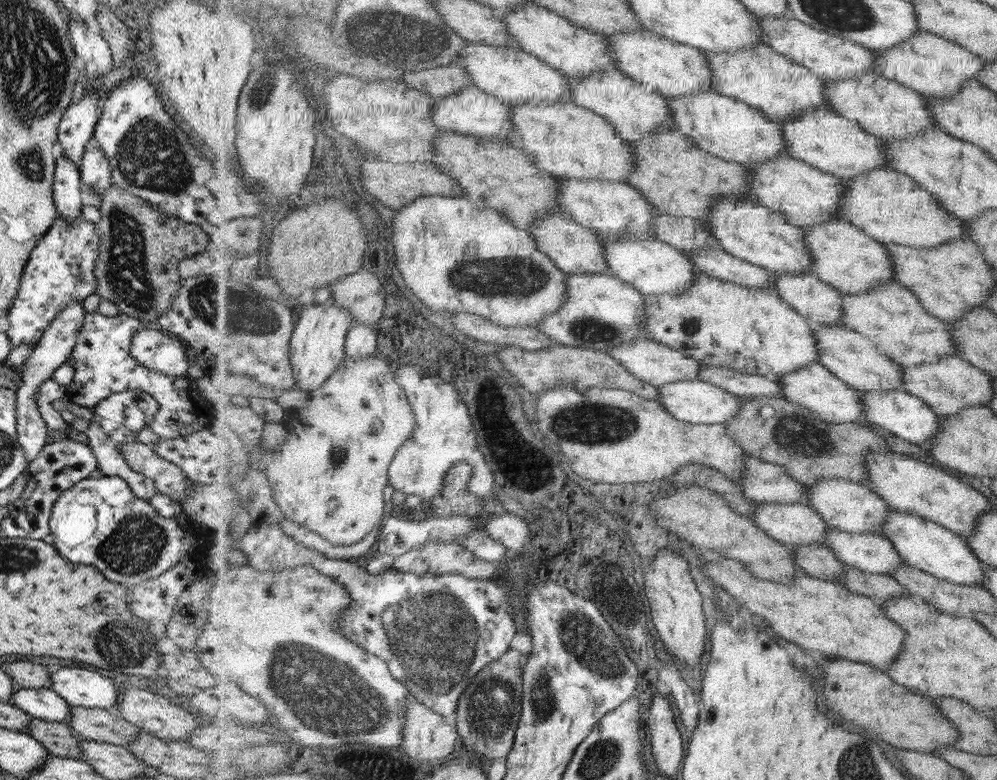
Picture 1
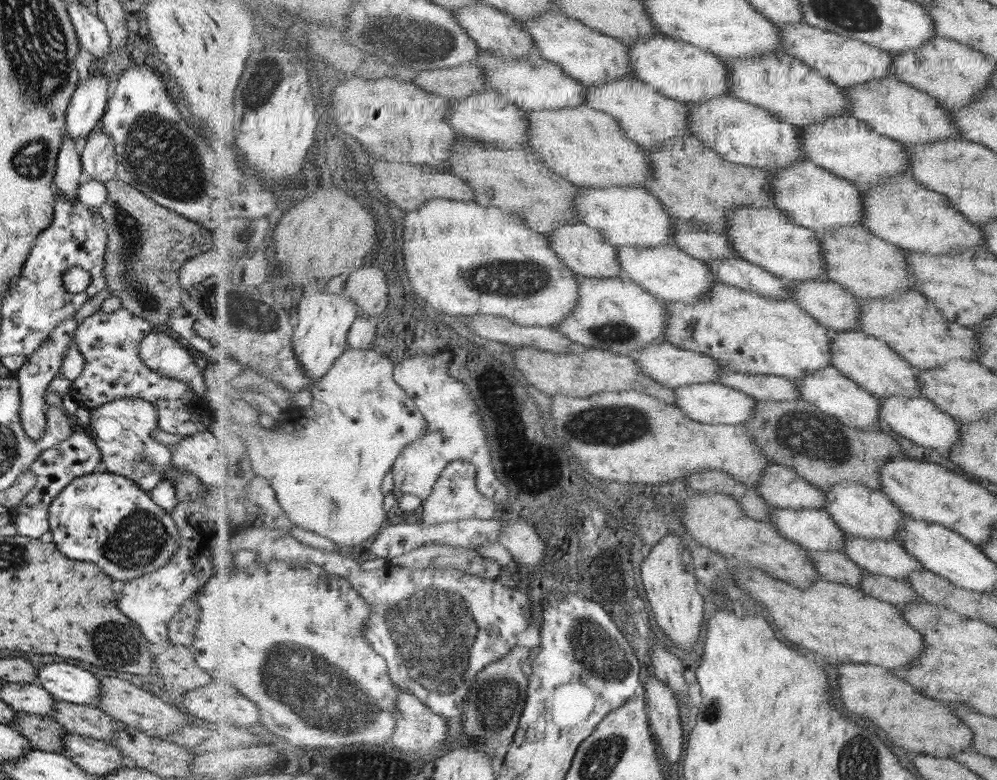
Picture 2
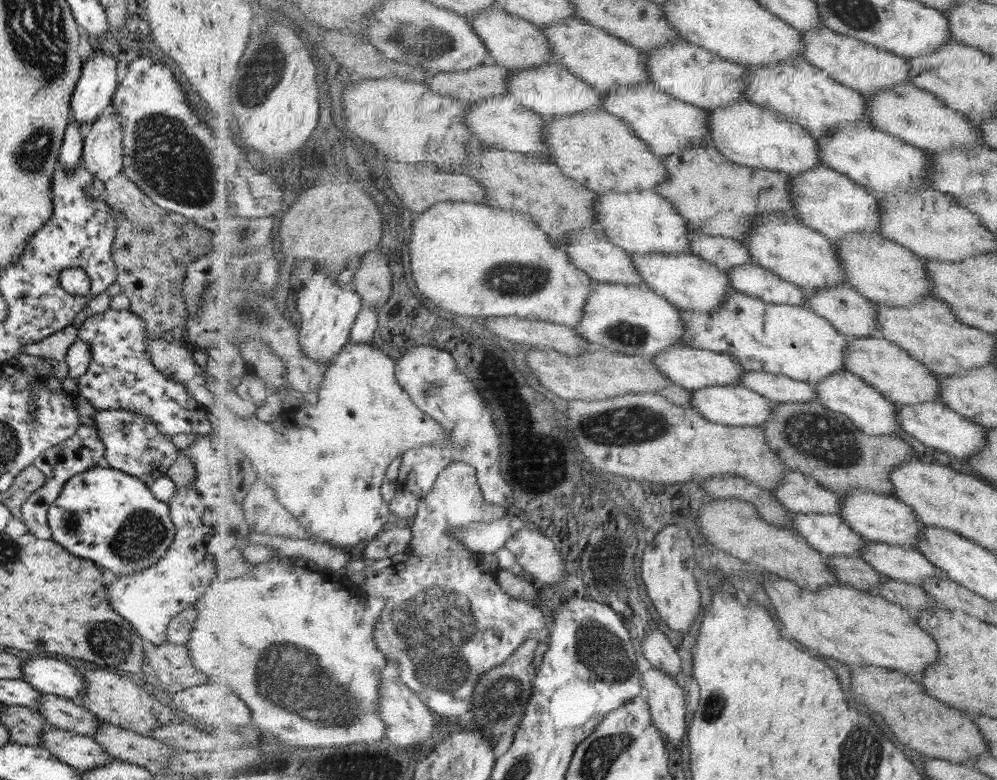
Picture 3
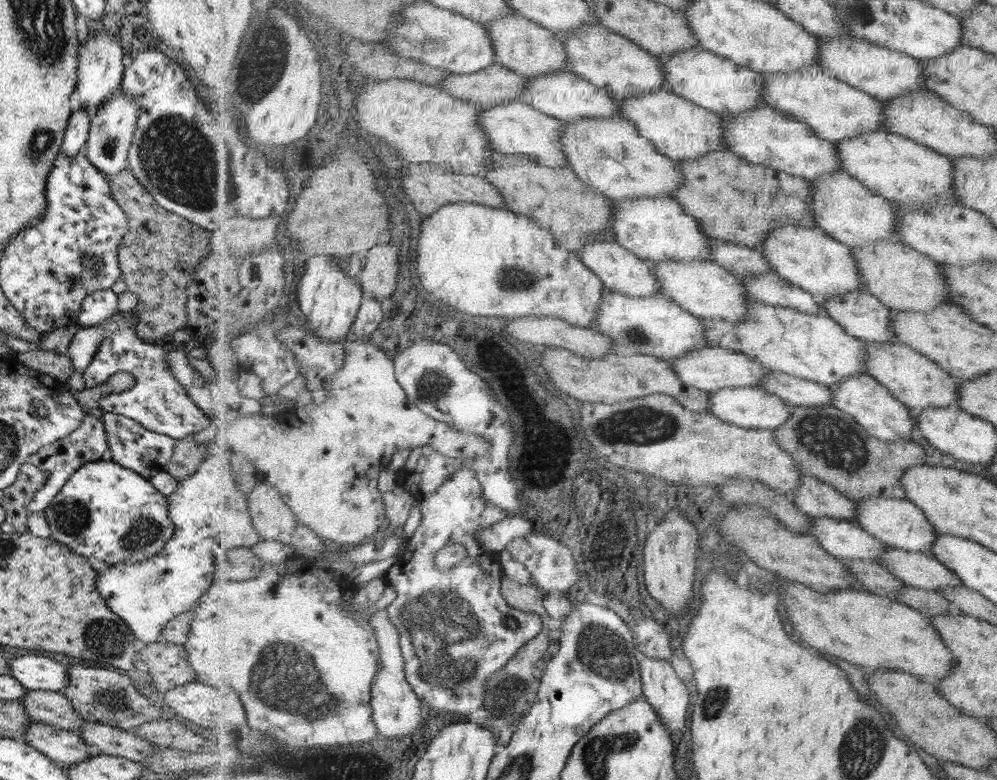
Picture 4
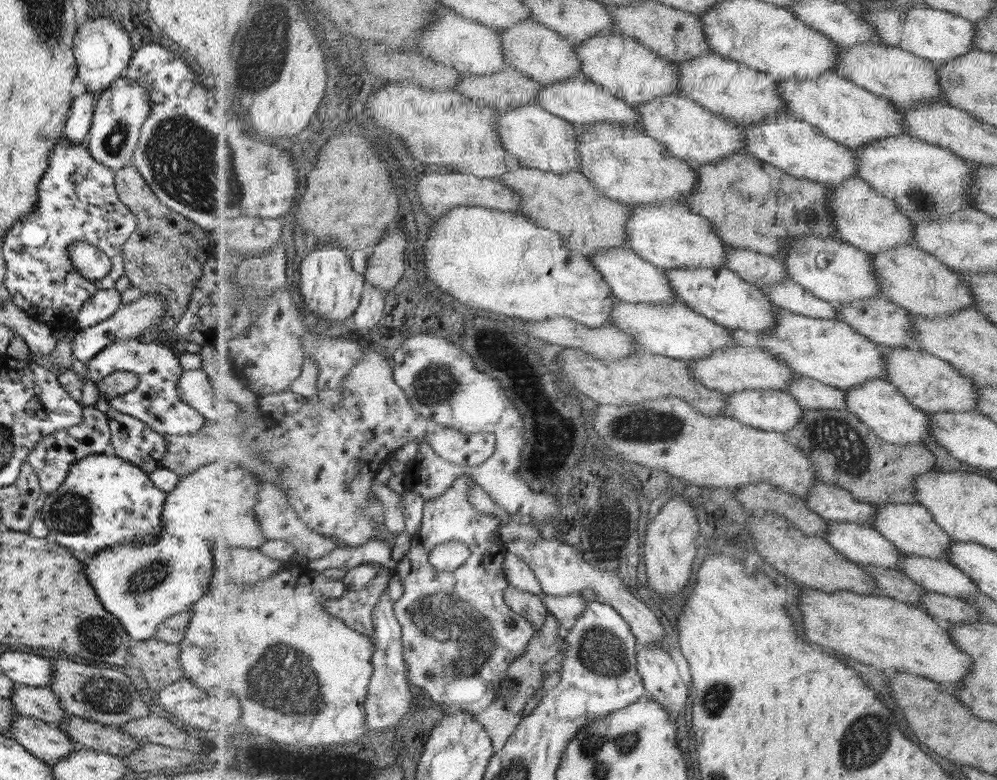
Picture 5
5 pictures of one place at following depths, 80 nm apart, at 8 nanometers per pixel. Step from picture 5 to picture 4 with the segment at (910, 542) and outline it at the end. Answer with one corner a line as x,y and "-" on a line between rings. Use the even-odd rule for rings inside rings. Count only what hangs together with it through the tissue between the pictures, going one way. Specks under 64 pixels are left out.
883,496
866,497
857,503
857,517
859,523
868,533
887,544
889,548
901,549
909,552
929,554
933,545
937,543
936,526
925,516
919,506
907,499
893,499

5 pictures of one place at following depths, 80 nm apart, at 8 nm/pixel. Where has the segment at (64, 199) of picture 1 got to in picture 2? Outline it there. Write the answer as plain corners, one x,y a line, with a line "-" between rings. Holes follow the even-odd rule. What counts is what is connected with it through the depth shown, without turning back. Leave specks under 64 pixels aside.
62,138
62,142
59,151
56,155
56,167
54,170
53,177
53,190
58,195
61,195
64,199
72,201
76,199
76,192
79,182
82,181
83,177
79,174
82,170
80,165
79,152
76,151
75,142
69,140
69,138

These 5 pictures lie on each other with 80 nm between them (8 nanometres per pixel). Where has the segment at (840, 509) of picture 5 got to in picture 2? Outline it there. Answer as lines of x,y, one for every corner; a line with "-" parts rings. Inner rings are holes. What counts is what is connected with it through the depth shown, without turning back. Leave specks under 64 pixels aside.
770,463
756,491
767,504
779,509
825,510
825,491
807,482
788,465

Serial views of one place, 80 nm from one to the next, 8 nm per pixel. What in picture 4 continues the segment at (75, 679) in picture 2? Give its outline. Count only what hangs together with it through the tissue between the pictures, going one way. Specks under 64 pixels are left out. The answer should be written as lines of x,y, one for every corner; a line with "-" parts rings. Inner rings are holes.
42,655
12,656
8,675
25,689
62,692
67,684
66,667

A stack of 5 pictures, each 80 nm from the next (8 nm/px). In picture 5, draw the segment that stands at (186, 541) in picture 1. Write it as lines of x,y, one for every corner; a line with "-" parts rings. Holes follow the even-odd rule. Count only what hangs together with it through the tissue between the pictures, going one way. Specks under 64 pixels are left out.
101,453
84,456
69,465
63,482
57,486
53,494
45,498
41,506
40,519
47,527
45,540
63,546
65,549
85,552
88,555
113,548
123,542
125,544
133,542
155,544
162,530
160,515
165,497
166,494
153,486
148,476
131,461
127,462
115,454
106,456

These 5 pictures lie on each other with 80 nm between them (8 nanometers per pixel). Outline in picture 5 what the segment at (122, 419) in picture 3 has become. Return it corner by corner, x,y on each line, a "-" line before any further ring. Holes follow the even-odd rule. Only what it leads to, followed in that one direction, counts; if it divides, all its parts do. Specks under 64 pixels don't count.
111,408
106,412
106,417
115,455
127,462
131,461
145,475
162,467
165,442
161,434
152,431
138,418

